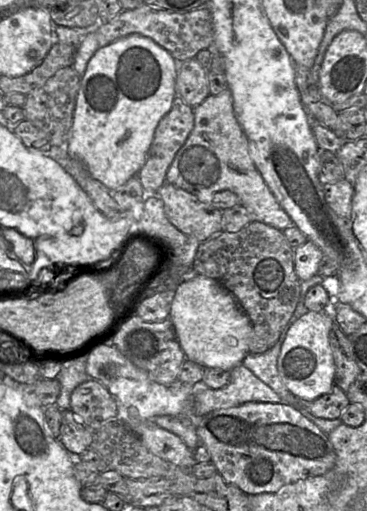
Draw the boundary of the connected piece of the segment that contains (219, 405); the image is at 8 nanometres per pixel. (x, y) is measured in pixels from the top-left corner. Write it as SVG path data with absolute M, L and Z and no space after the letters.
M241 364L230 370L229 383L220 389L210 389L195 383L192 413L195 417L247 402L282 403L279 395Z

